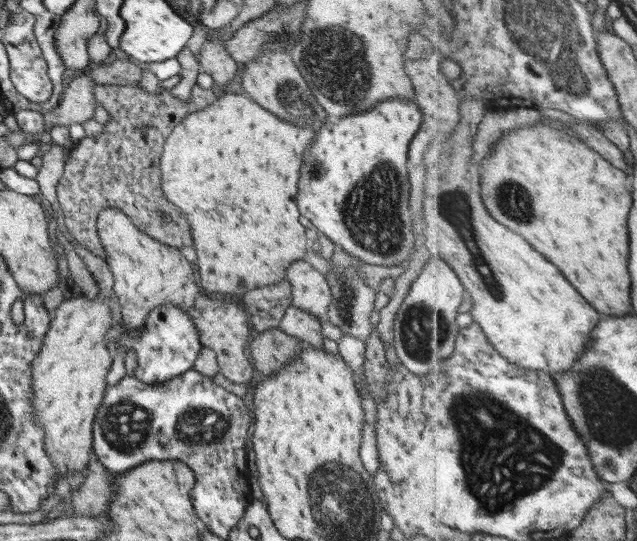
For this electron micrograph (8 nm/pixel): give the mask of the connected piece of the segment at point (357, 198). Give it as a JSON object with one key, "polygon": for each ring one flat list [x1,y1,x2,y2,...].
{"polygon":[[385,100,383,104,375,104,365,112,357,112,357,114,349,114,349,116,341,116,335,119,324,121,314,136,313,141,309,144,309,148,303,152,303,166,301,166,301,174,299,174,299,192,297,192,297,208,301,212,301,216,305,216,313,225,317,232,322,233,334,244,335,248,347,252,349,256,353,256,359,263,367,263,370,265,379,265,381,267,390,267,401,260,405,260,411,252,413,246,413,238,409,234,411,230,411,218,409,218,409,208,407,208,407,196,409,196,409,182,407,182,407,172,405,172,405,160,407,160,407,144,412,136,417,132,419,124,421,124,421,113,413,100]]}

